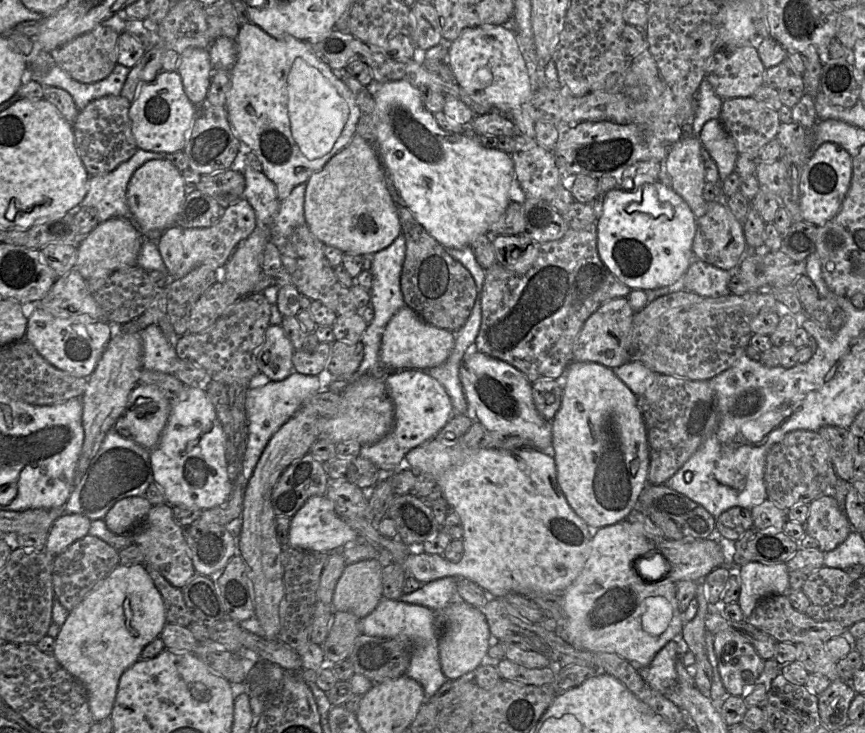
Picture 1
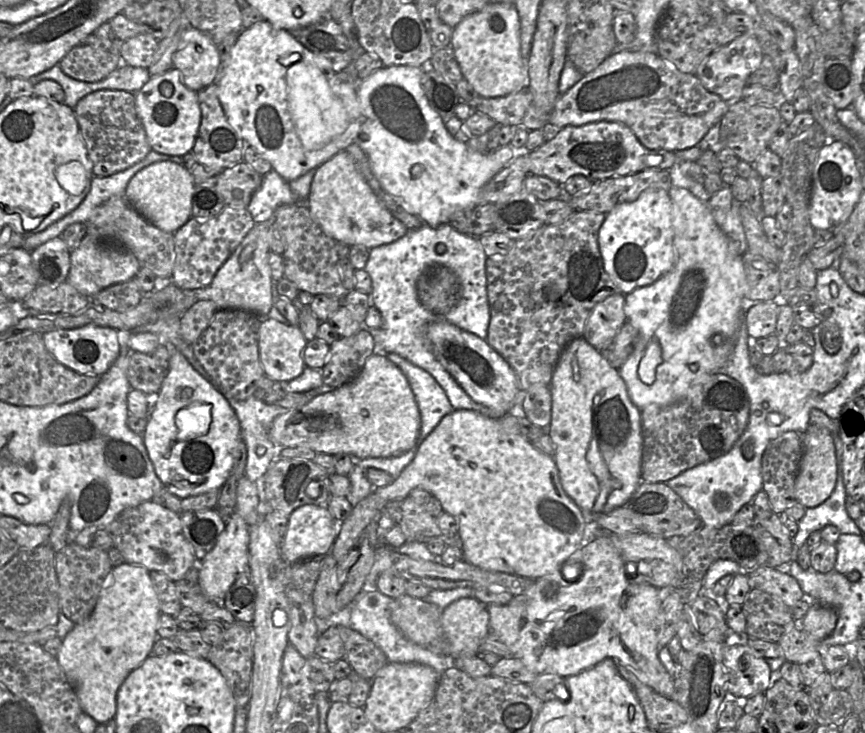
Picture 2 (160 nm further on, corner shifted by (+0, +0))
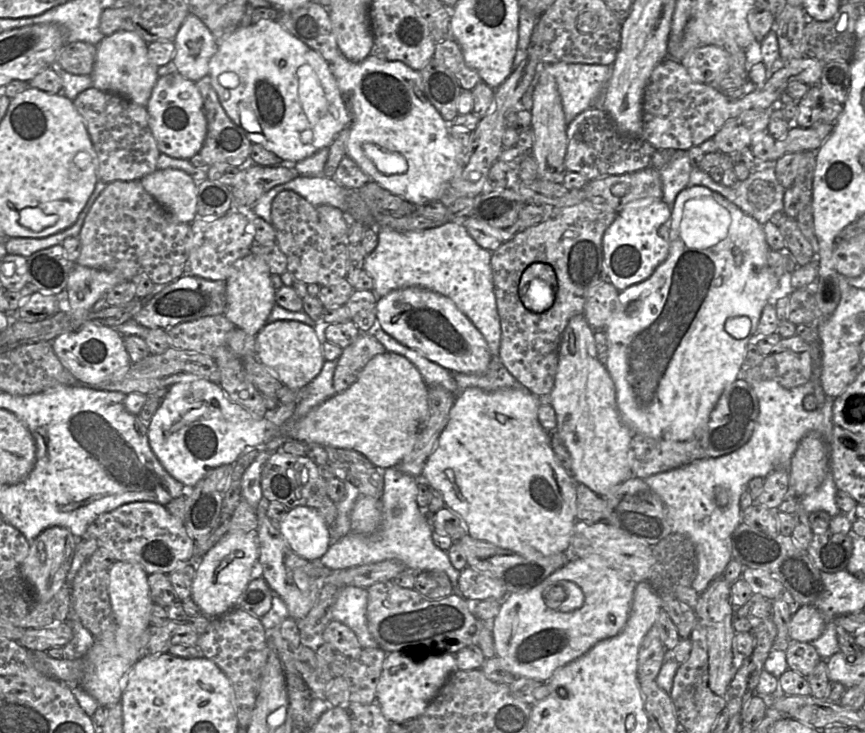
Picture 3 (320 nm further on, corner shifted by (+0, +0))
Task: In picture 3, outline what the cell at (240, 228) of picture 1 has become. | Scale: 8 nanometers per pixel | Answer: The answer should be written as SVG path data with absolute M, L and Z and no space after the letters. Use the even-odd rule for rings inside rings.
M233 209L218 219L197 217L190 225L190 250L186 261L186 275L210 281L226 281L235 262L251 253L254 245L251 217Z

